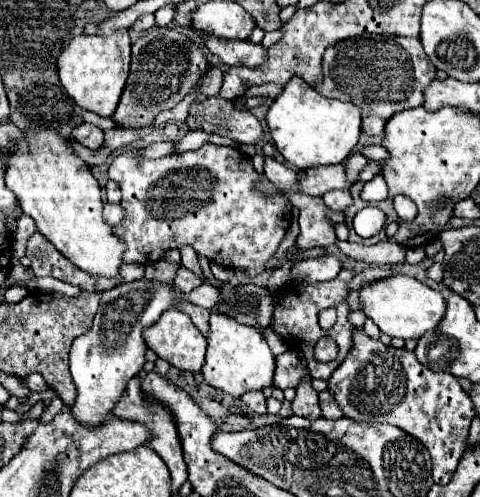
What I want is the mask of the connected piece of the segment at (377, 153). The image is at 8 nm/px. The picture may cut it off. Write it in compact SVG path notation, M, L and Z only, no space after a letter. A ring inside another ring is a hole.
M365 146L365 148L363 148L363 156L367 156L369 160L383 162L383 160L389 158L389 152L387 152L387 148L383 148L383 146Z

